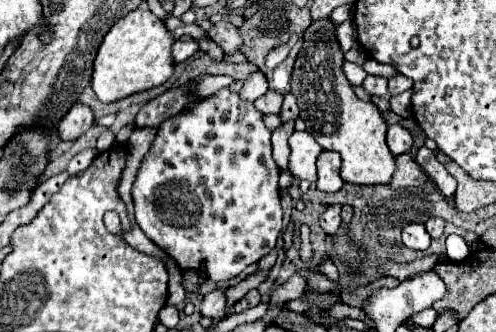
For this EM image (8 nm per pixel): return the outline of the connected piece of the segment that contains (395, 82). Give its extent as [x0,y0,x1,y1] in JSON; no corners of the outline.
[388,74,412,96]

